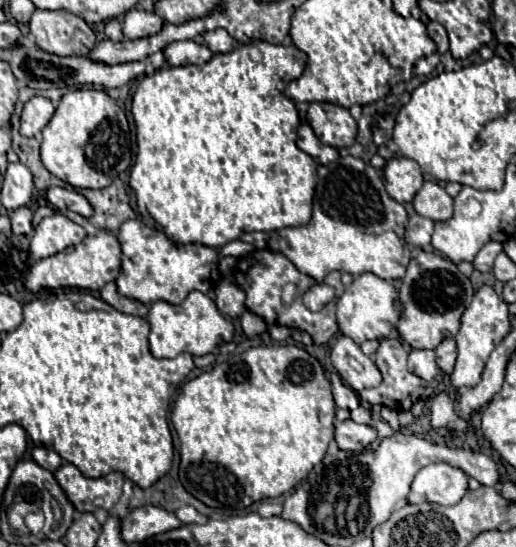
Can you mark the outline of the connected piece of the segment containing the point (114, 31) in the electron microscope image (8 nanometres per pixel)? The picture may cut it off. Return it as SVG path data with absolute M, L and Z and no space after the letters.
M112 20L112 22L106 22L106 36L112 40L112 42L122 42L124 40L124 32L122 32L122 24L118 20Z

